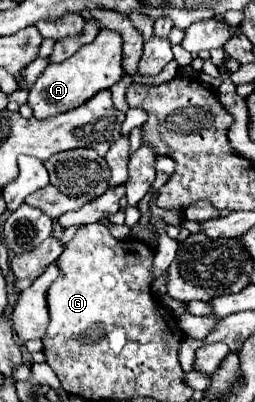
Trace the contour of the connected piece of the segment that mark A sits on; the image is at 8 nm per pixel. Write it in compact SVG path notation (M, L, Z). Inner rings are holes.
M101 27L95 41L83 45L69 59L49 65L41 73L41 77L37 79L37 83L29 91L29 105L33 107L35 117L47 119L51 115L71 111L71 109L83 105L85 101L89 101L95 93L99 93L103 89L111 89L125 73L123 67L121 67L121 59L123 59L123 39L121 39L121 35L107 29L107 27Z

